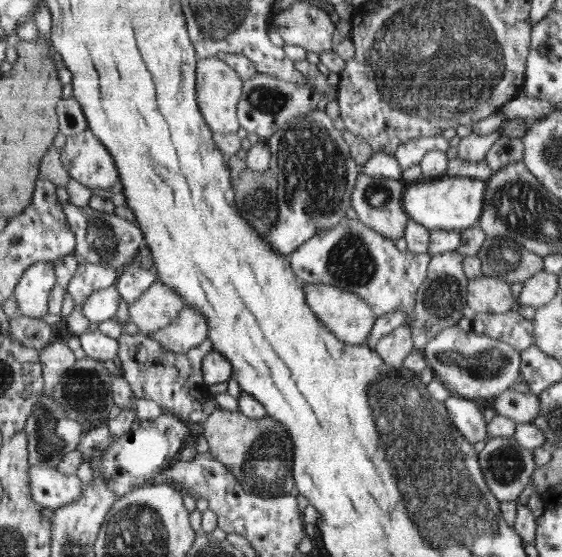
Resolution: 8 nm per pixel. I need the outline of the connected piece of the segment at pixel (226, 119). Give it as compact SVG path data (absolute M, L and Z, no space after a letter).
M217 56L209 59L199 59L196 71L196 99L213 134L215 132L223 132L223 134L237 133L239 127L241 128L238 111L244 86L244 80L240 73Z

